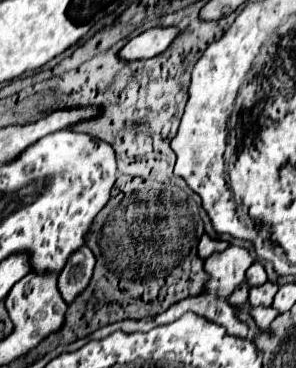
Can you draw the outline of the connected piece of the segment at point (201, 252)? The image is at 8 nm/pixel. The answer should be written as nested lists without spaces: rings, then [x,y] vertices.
[[[204,234],[204,236],[200,238],[200,244],[198,244],[198,256],[206,260],[212,252],[222,252],[226,246],[228,246],[228,242],[224,242],[224,240],[214,240],[214,238],[210,238],[208,234]]]

